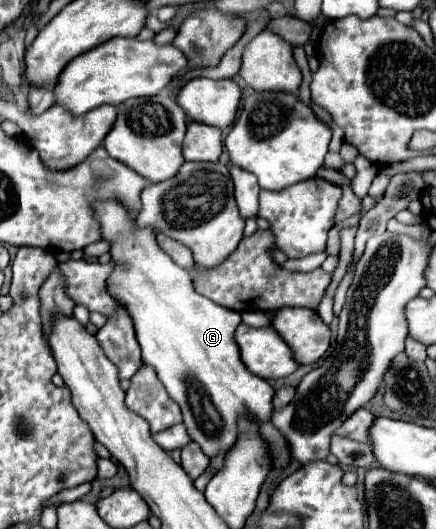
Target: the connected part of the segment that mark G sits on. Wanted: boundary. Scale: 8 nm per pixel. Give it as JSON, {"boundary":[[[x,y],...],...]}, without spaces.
{"boundary":[[[95,200],[91,208],[101,226],[101,238],[109,242],[113,260],[107,292],[123,304],[131,316],[143,362],[155,368],[169,396],[181,406],[183,424],[193,442],[197,442],[209,458],[217,452],[227,452],[237,438],[237,416],[243,412],[255,416],[275,456],[271,478],[263,484],[263,488],[269,488],[271,480],[289,464],[287,444],[283,444],[283,436],[267,424],[267,416],[271,416],[273,410],[273,388],[263,378],[247,372],[239,360],[233,332],[241,322],[241,314],[195,292],[191,274],[179,268],[171,256],[159,248],[153,228],[137,226],[123,204],[117,200]]]}

